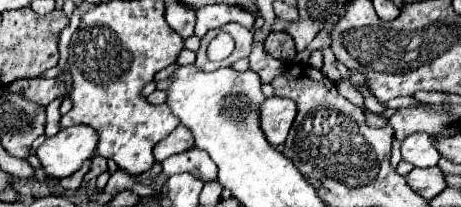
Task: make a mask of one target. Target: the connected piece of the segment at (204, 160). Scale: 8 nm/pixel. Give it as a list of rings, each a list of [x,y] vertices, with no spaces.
[[[192,148],[192,152],[184,152],[184,154],[166,158],[162,162],[162,172],[166,176],[190,172],[202,182],[218,180],[218,166],[208,158],[208,154],[204,154],[204,150],[196,150],[196,148]]]

